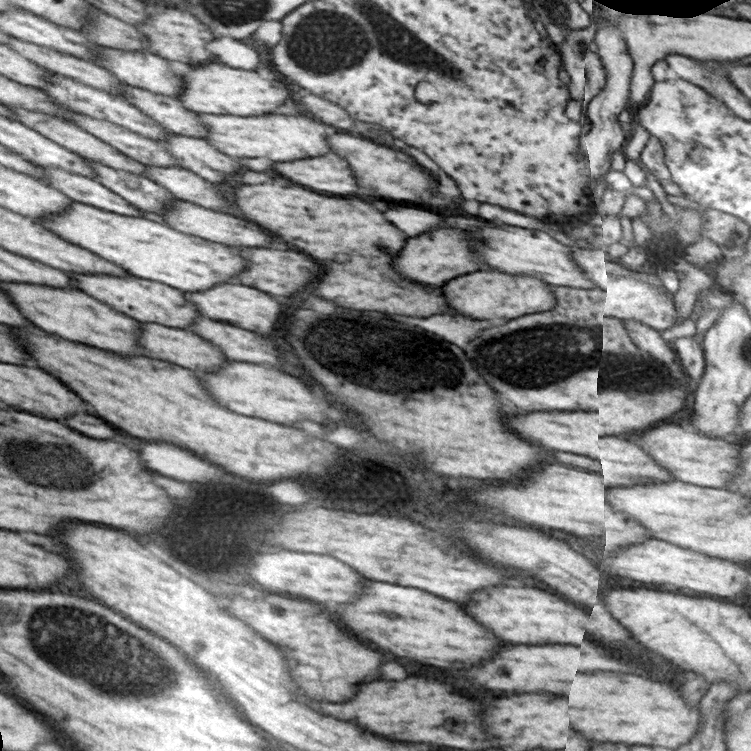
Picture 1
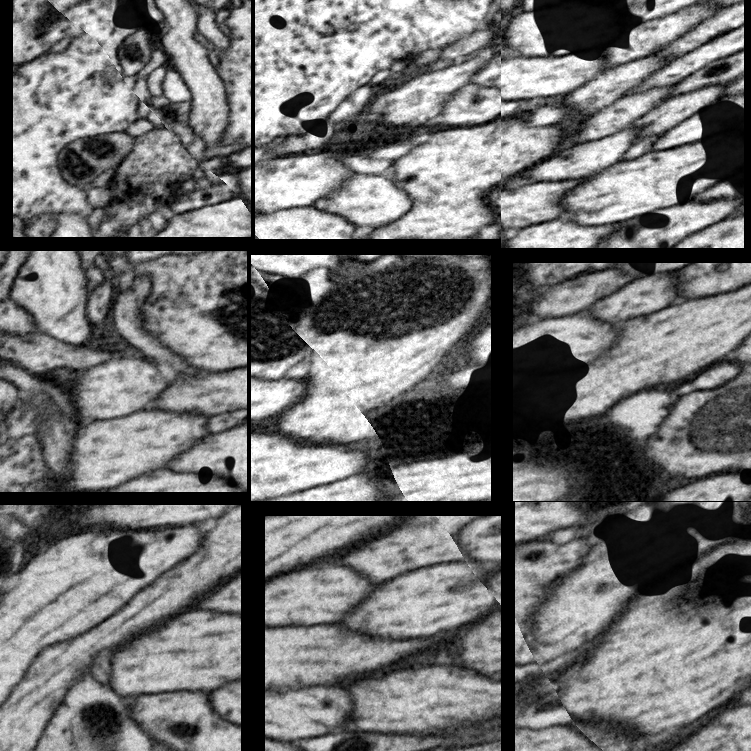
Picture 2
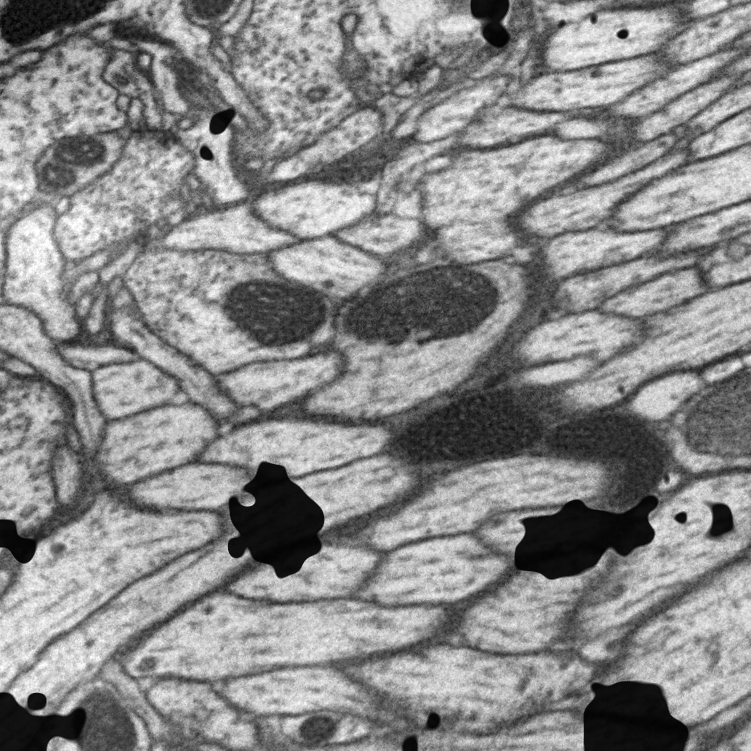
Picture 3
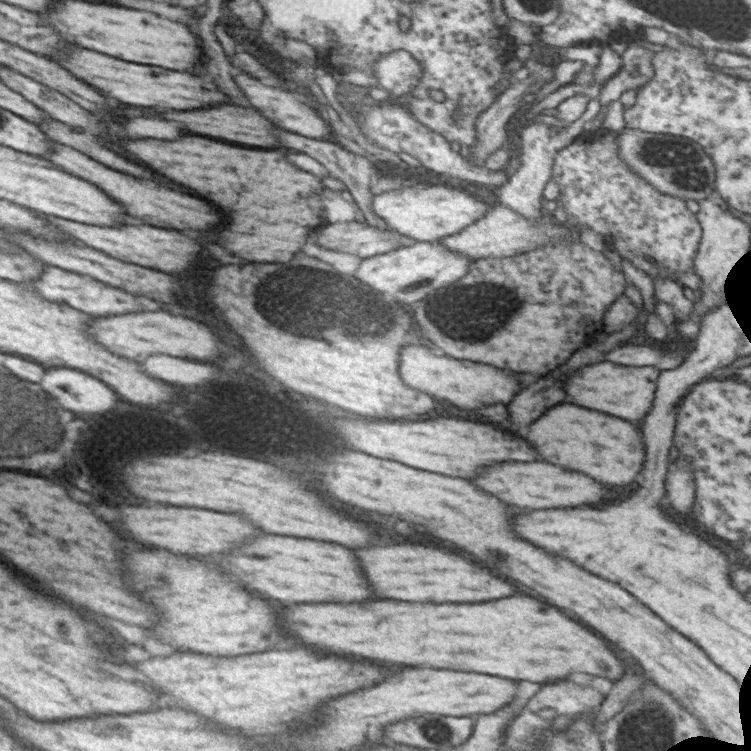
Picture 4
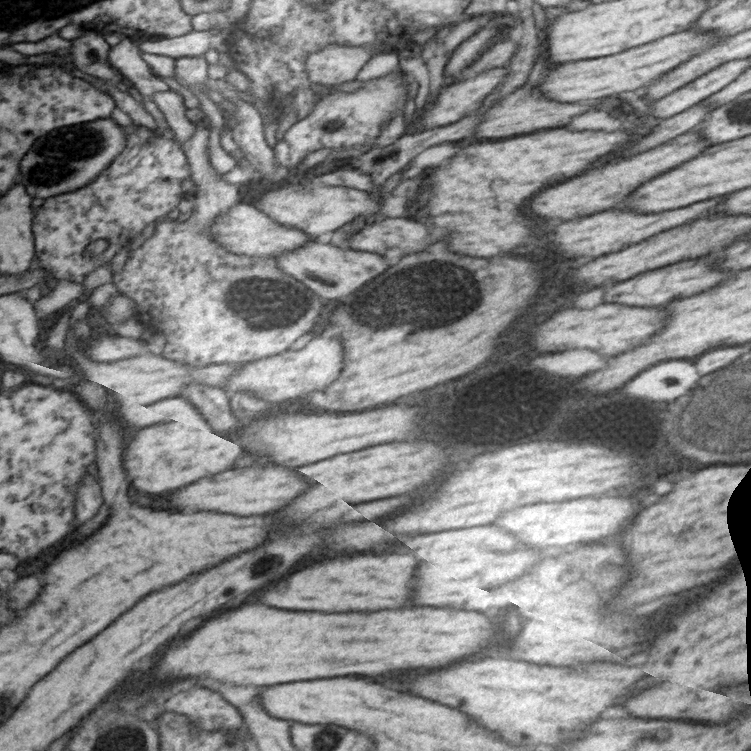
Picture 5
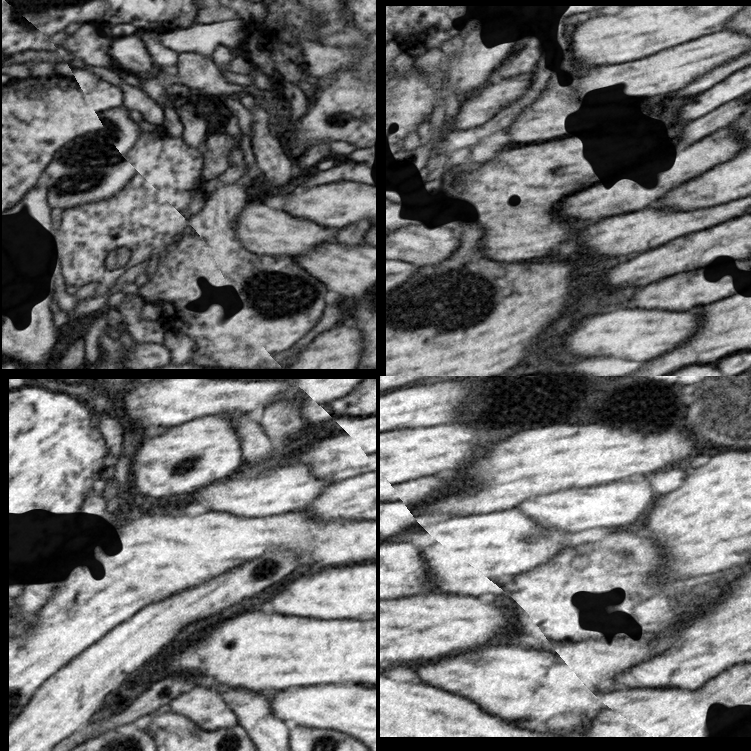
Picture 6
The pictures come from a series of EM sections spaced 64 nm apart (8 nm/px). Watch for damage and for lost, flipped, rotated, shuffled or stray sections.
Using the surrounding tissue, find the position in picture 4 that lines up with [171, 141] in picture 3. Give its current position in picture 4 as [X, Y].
[579, 141]

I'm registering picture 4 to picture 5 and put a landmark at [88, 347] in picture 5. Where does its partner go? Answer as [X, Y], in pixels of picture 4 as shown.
[647, 354]

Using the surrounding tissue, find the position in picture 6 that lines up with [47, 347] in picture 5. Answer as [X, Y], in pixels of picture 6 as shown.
[70, 354]

